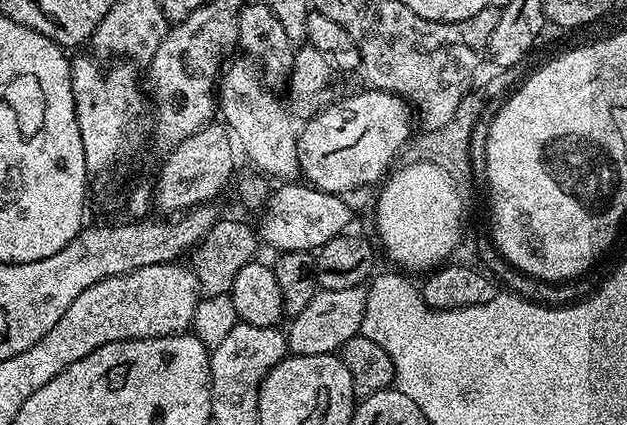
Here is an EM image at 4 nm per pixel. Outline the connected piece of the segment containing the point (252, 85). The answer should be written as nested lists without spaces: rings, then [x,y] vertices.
[[[240,56],[224,67],[219,82],[219,114],[231,131],[236,145],[262,170],[277,180],[298,177],[297,140],[298,127],[284,105],[277,103],[274,91],[265,85],[256,65],[248,57]]]

